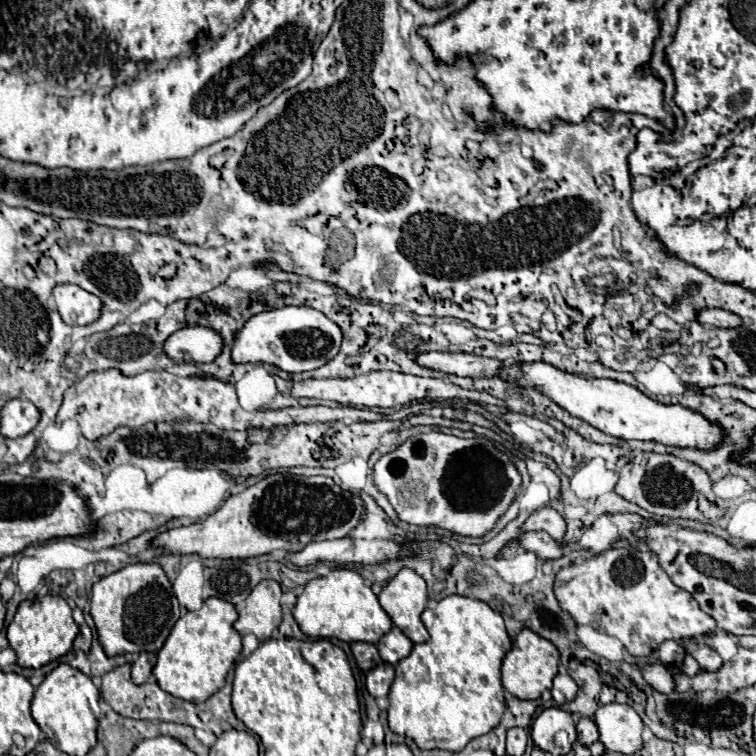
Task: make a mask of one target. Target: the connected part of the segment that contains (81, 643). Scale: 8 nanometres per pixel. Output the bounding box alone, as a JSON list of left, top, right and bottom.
[74,623,92,653]

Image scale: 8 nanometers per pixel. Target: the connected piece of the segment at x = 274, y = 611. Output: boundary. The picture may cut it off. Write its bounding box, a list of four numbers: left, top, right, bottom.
[234,581,282,641]

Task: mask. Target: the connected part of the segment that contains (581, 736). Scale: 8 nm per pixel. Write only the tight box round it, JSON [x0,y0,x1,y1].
[576,717,598,747]

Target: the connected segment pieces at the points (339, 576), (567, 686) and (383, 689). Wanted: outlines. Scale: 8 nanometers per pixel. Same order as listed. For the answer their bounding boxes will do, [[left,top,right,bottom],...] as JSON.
[[294,569,392,643],[552,675,578,705],[366,663,394,699]]

